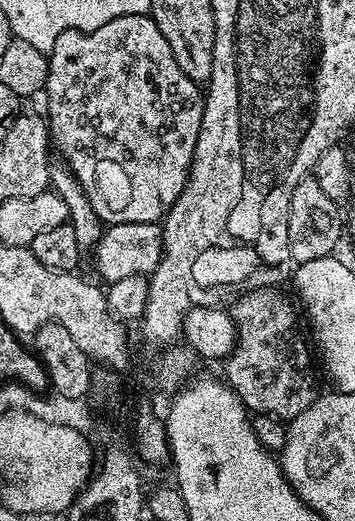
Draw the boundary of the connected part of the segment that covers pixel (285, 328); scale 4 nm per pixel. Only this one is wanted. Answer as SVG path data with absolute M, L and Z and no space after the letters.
M276 286L256 288L231 301L230 315L236 323L236 346L232 350L232 355L223 361L222 376L232 391L240 397L249 413L290 422L298 414L302 414L302 410L312 405L318 395L318 389L316 376L312 373L312 356L304 345L303 334L300 333L300 320L296 317L297 305L292 305L287 294L280 291L284 290Z

